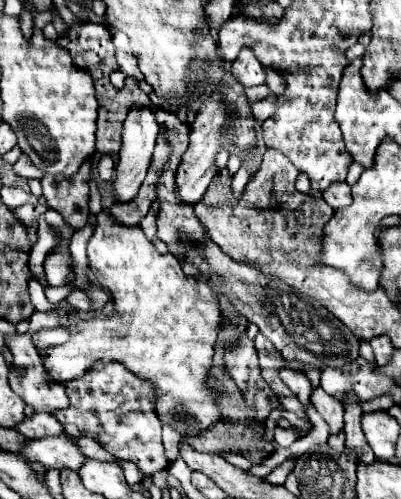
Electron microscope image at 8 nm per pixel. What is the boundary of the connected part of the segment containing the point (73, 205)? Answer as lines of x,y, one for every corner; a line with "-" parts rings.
82,163
78,173
72,177
42,177
42,191
46,205
58,211
66,225
72,229
82,229
88,221
88,179
90,163

